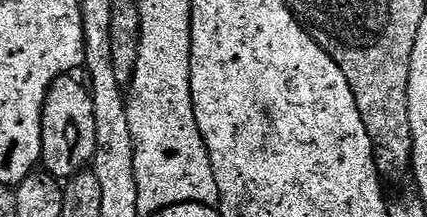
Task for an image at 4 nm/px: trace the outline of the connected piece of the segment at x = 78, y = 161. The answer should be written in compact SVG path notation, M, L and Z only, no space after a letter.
M66 74L49 88L41 111L41 164L56 180L66 181L86 171L95 154L95 106L88 87Z

